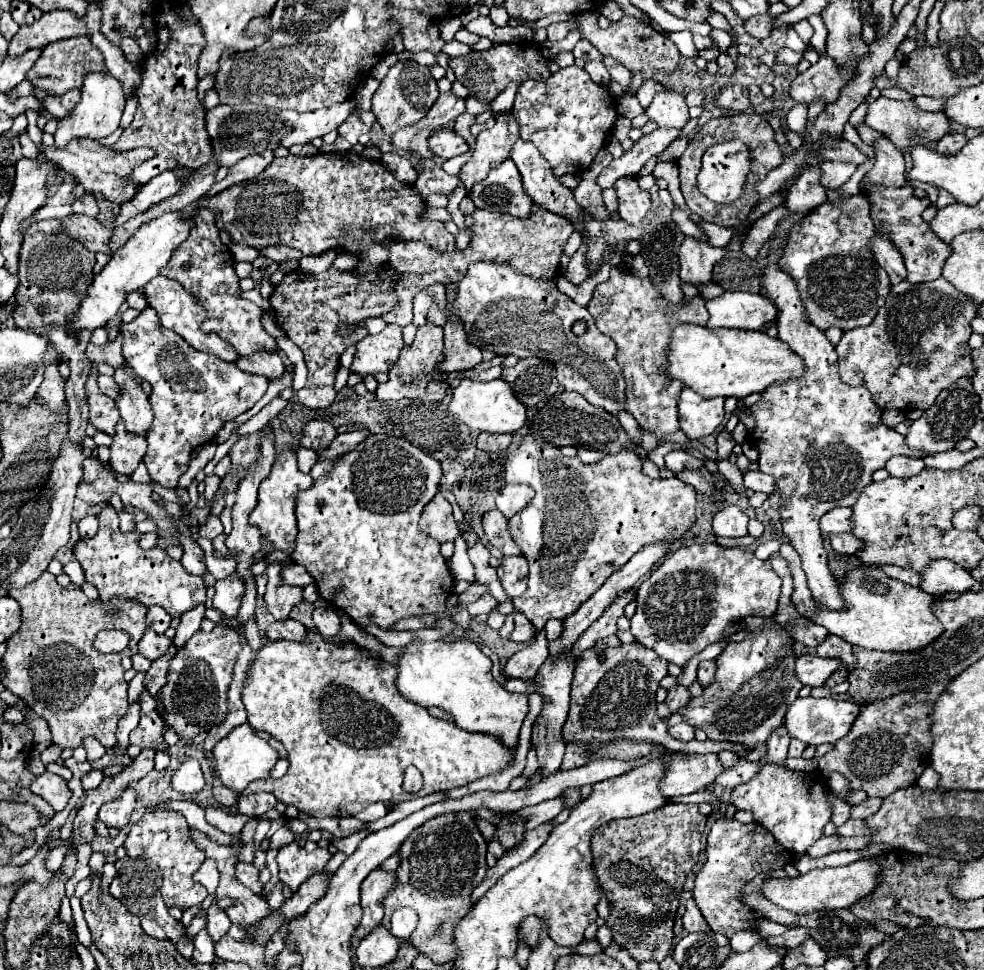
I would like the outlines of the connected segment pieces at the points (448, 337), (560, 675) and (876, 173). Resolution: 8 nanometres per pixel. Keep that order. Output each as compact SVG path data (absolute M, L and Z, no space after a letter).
M448 322L448 326L444 326L444 360L438 364L438 370L462 372L474 368L480 362L482 352L472 348L470 342L466 342L466 334L460 322Z
M564 652L560 658L554 658L554 660L546 660L536 678L534 678L534 684L536 684L536 692L544 698L544 706L536 718L532 728L531 743L536 750L539 769L543 769L543 777L548 777L550 774L554 774L560 764L562 764L562 758L564 758L564 740L562 740L562 726L566 722L566 716L568 716L568 700L570 700L570 684L572 684L572 672L574 672L574 656L572 652Z
M878 138L874 144L876 162L872 170L866 174L866 178L860 184L860 190L864 190L864 184L882 184L882 186L904 186L904 154L888 140Z

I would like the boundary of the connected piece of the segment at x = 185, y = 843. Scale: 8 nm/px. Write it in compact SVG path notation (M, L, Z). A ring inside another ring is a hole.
M156 808L152 812L146 812L136 824L132 824L130 834L134 834L134 836L130 836L124 842L128 856L130 858L146 858L146 860L152 860L160 866L162 876L164 876L162 898L168 908L176 906L180 910L186 910L190 906L202 904L202 900L208 896L208 892L202 884L196 884L192 880L192 876L202 866L206 856L192 840L190 826L180 812L166 810L166 808ZM188 834L190 834L190 838L188 838Z

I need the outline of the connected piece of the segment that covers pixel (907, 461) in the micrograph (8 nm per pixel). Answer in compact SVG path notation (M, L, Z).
M892 456L886 462L886 470L890 472L890 476L896 476L896 478L918 476L924 468L926 468L926 464L922 460L918 460L918 458L906 458L906 456Z

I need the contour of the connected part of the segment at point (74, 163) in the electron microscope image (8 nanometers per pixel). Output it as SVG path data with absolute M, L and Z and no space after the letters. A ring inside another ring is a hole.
M80 140L80 142L70 142L66 148L54 148L54 146L44 146L44 152L48 156L50 162L58 164L62 170L66 170L68 174L76 176L76 180L90 192L90 194L104 194L110 202L118 202L124 204L130 198L136 196L136 192L140 190L140 184L132 182L128 176L132 174L132 170L136 166L140 166L142 162L150 160L152 156L156 156L156 152L152 148L136 148L136 150L126 150L126 152L114 152L108 146L98 144L96 140Z

